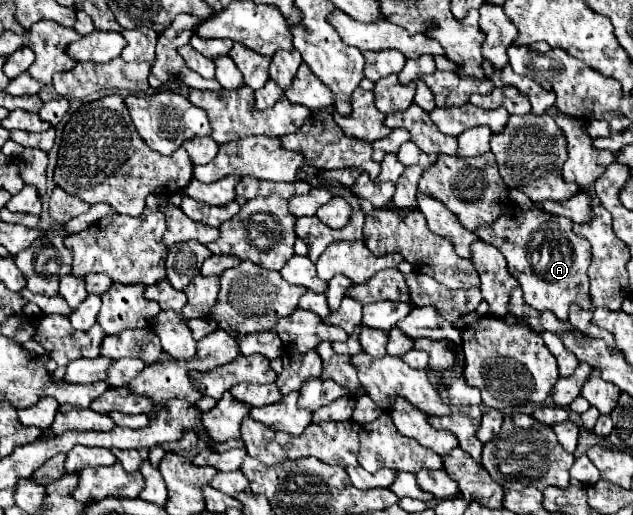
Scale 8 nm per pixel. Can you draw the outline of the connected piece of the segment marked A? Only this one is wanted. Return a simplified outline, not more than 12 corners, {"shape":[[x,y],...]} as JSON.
{"shape":[[513,208],[475,230],[525,302],[567,320],[589,306],[573,222]]}

